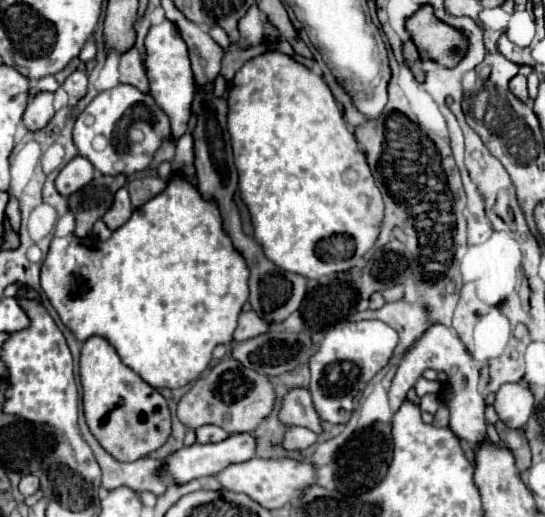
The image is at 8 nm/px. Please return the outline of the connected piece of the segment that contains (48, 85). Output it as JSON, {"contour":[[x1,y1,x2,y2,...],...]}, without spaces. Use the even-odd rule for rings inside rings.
{"contour":[[49,75,49,77,45,77,45,79,39,79,37,87,31,87,31,95,33,95,33,93,39,93,39,91,57,91,57,89,59,89,57,79]]}

